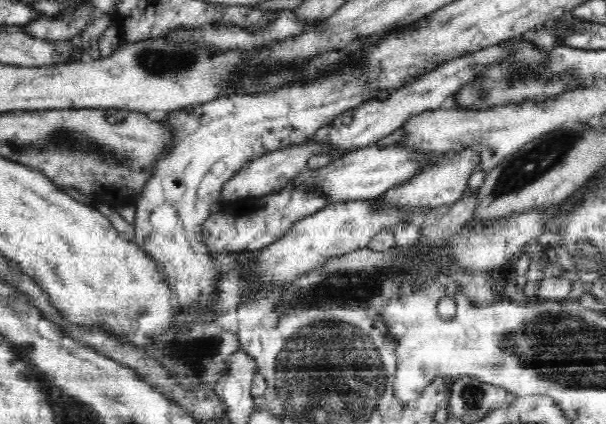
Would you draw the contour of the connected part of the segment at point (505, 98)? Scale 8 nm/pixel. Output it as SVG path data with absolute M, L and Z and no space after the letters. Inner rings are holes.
M519 38L503 45L507 46L506 57L479 68L474 80L467 81L454 95L443 100L442 109L455 106L458 110L494 110L502 106L524 105L525 102L544 105L545 102L556 101L566 93L582 90L582 87L586 87L586 83L590 82L572 69L567 69L566 72L550 71L552 52L539 48L532 40Z

